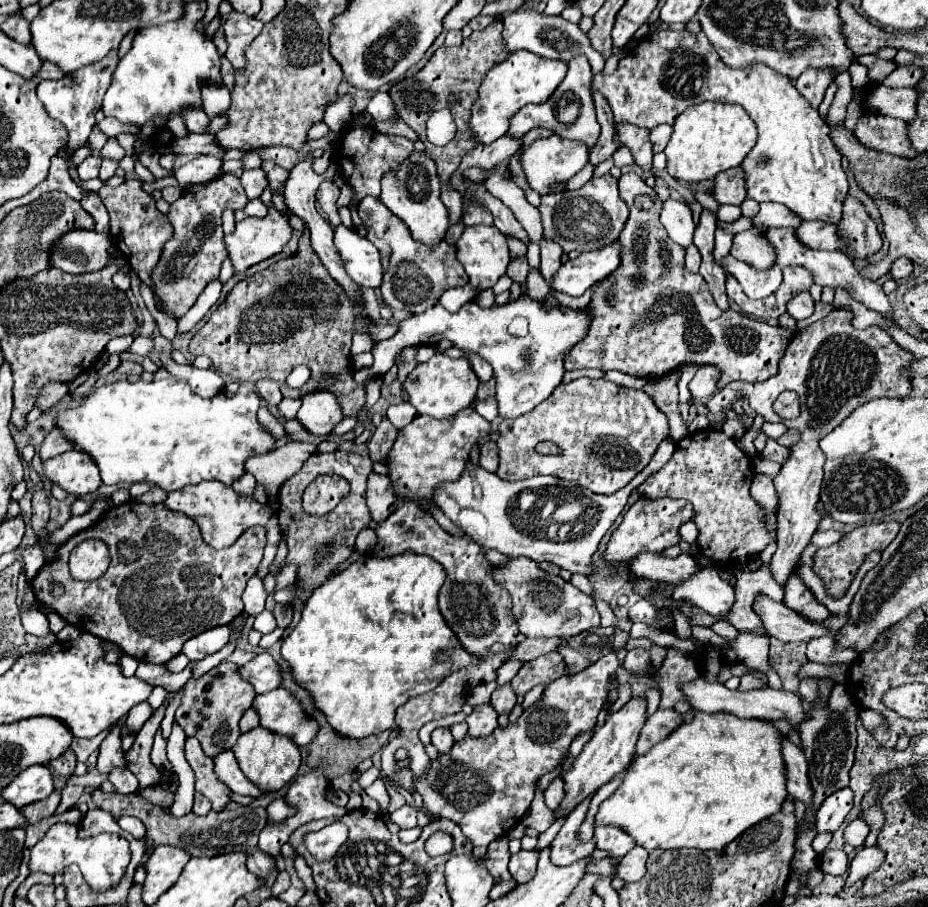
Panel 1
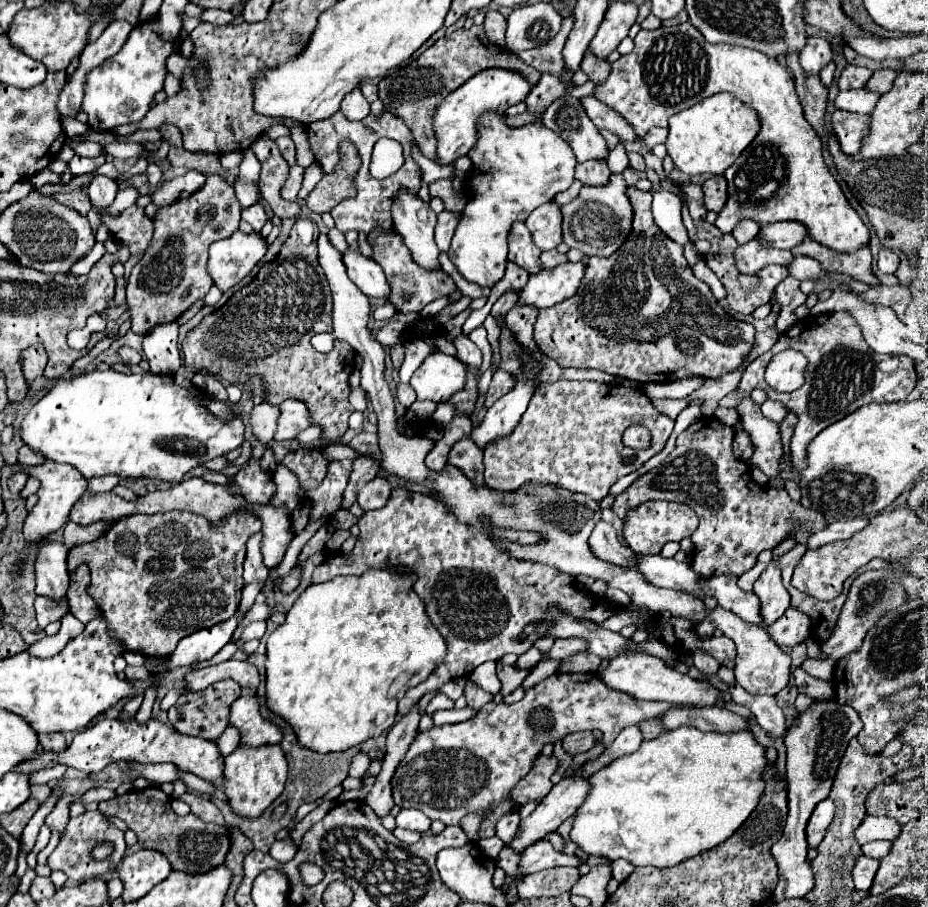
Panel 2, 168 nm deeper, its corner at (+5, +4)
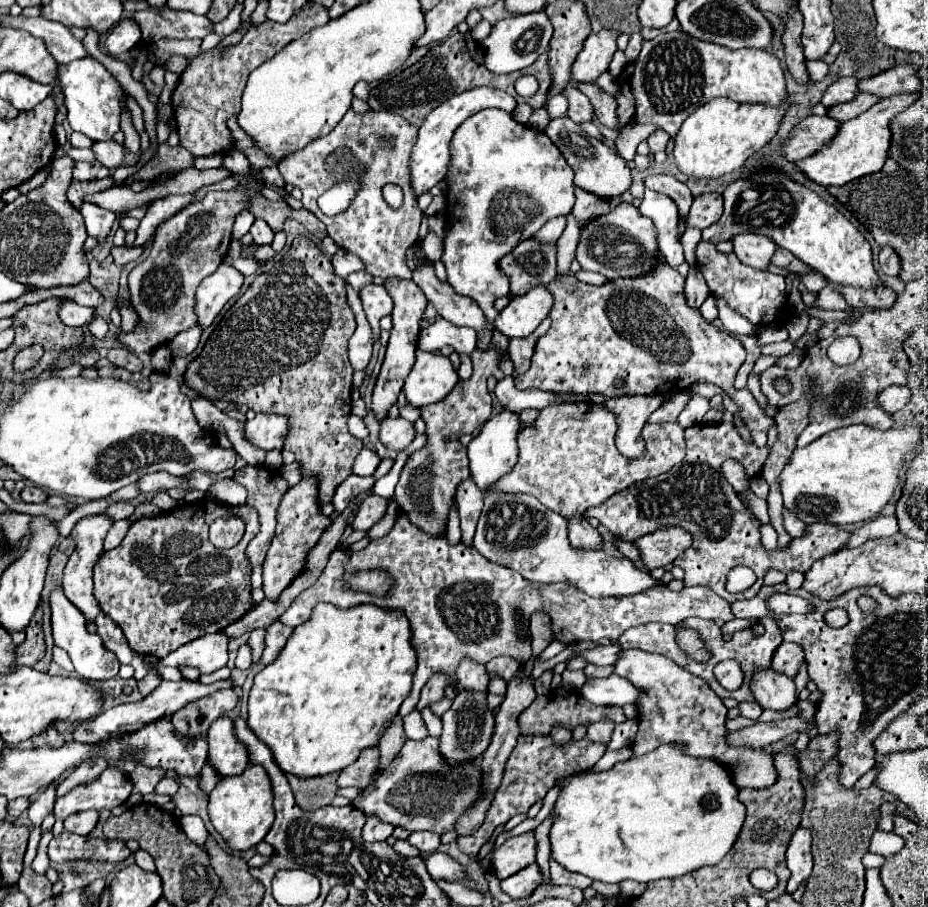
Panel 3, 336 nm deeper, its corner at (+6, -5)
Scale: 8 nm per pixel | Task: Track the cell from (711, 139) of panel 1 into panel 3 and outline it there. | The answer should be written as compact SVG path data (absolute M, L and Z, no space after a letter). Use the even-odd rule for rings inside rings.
M714 98L690 114L674 138L674 160L680 172L694 178L720 178L744 166L762 146L766 146L790 106L786 100L780 108L766 104L736 104L728 98Z

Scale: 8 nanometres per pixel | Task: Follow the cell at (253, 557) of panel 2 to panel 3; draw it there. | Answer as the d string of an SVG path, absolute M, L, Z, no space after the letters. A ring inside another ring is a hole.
M244 466L244 468L240 468L240 470L234 472L234 480L248 490L248 500L246 500L246 504L250 504L252 508L256 508L258 518L260 518L260 532L258 532L258 536L256 536L256 538L248 544L248 548L246 548L246 556L248 556L248 560L250 560L250 566L256 568L256 566L262 566L264 556L266 556L266 550L268 550L270 540L272 540L272 536L274 536L276 508L278 508L282 496L286 494L286 490L288 490L288 484L286 484L286 480L282 480L280 472L268 470L266 466Z

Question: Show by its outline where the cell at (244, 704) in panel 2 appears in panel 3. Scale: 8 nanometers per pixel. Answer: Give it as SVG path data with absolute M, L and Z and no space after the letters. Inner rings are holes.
M218 718L218 722L210 726L210 734L206 734L206 740L210 746L208 762L218 770L220 776L240 774L242 770L246 770L246 766L250 766L248 746L238 740L232 718Z

